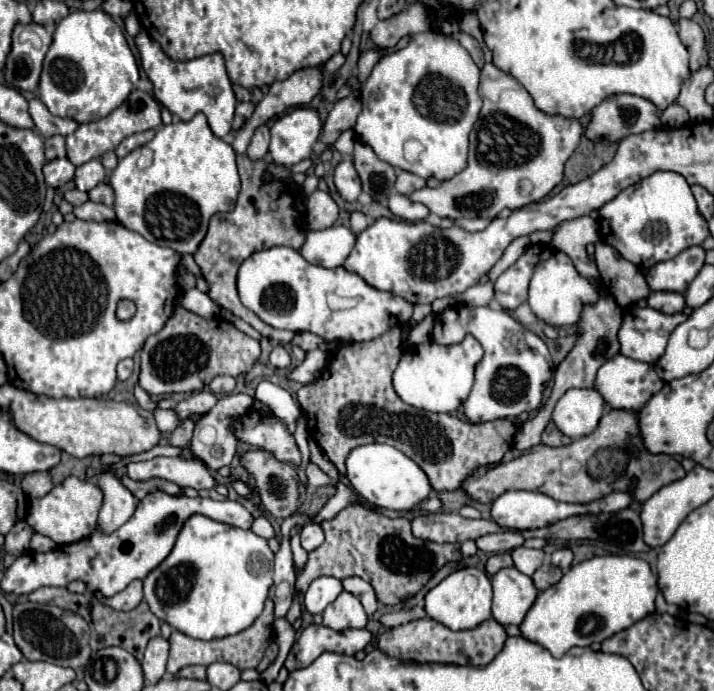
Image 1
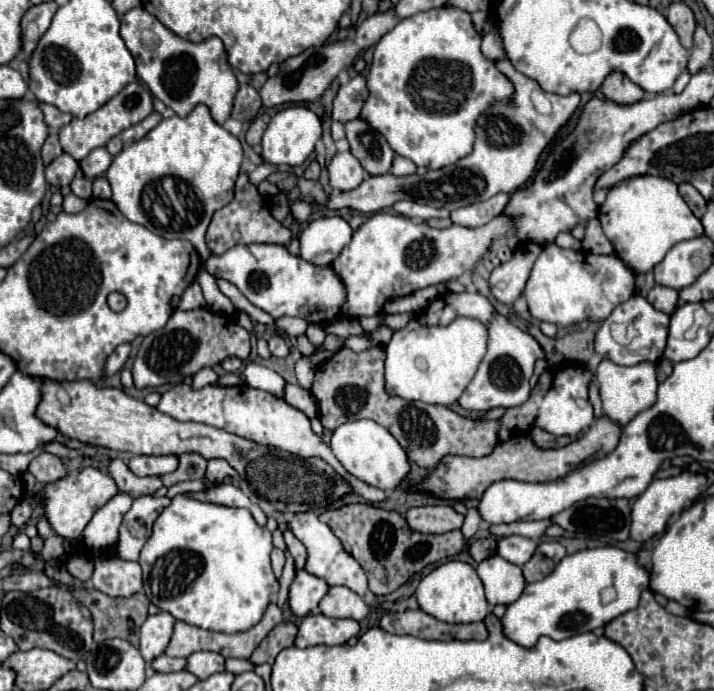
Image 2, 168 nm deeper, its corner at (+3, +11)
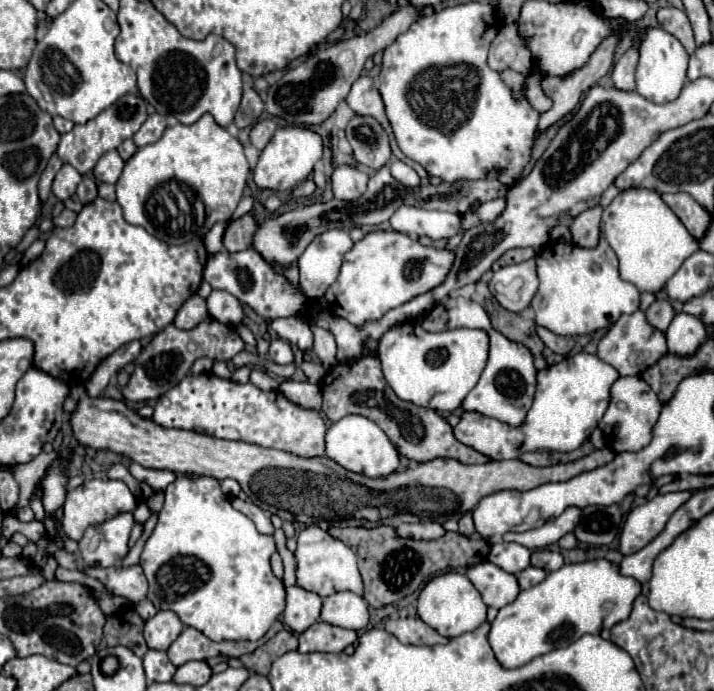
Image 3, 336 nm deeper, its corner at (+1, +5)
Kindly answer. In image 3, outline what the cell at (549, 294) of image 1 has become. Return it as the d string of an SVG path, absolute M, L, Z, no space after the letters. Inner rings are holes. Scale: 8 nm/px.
M603 234L595 248L581 248L573 242L549 242L537 252L537 276L541 284L531 302L535 322L561 336L581 336L609 328L621 314L639 310L639 290L619 278L617 264L617 256ZM593 264L599 266L599 272L591 272Z

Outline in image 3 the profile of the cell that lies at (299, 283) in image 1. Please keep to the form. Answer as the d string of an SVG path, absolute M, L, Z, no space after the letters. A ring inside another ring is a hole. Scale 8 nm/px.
M241 250L241 252L217 252L211 256L203 270L203 280L211 284L213 290L225 290L233 294L239 302L251 306L259 316L265 320L285 318L285 316L307 316L307 298L299 294L299 286L293 288L283 274L277 274L275 268L269 262L263 262L263 258L253 250Z

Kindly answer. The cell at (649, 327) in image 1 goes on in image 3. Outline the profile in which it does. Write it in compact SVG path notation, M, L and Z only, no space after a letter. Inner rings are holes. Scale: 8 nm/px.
M637 310L631 316L623 316L619 318L619 322L615 322L609 332L601 338L599 348L597 348L597 356L615 366L615 370L619 370L621 376L637 376L641 374L647 366L653 366L663 354L667 354L667 342L665 342L665 334L655 330L647 320L645 314L641 310Z

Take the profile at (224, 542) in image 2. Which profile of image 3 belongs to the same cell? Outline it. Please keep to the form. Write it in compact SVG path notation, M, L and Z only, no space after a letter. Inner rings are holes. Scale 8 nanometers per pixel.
M179 474L175 482L171 482L165 490L165 504L159 512L159 520L157 520L157 526L151 534L151 538L147 540L145 548L143 548L143 554L141 554L141 568L149 580L149 594L147 598L153 602L153 606L157 610L173 610L181 622L185 626L191 626L191 628L197 628L199 632L203 632L207 638L215 640L215 642L221 642L221 640L259 640L269 628L271 624L281 616L281 612L285 610L285 586L279 578L273 576L271 572L271 566L269 566L269 558L271 554L275 552L275 540L273 536L265 536L265 534L259 534L255 530L255 524L245 516L241 514L239 510L235 510L231 506L231 500L229 496L225 496L221 492L221 486L219 486L219 480L215 478L207 478L207 476L185 476L185 474Z

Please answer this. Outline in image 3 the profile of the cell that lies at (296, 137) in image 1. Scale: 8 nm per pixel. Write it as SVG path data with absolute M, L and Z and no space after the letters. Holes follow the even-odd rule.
M301 126L279 128L259 156L259 162L253 170L253 180L259 188L269 188L275 192L291 192L299 182L309 178L315 162L321 160L321 152L323 152L321 136L311 132L309 128Z

